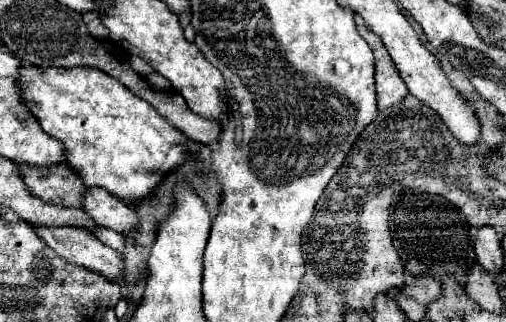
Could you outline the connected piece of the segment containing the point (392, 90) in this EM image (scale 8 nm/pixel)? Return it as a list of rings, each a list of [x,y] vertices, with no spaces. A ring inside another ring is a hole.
[[[357,26],[363,40],[369,44],[369,48],[375,54],[375,84],[377,84],[377,108],[383,110],[387,106],[393,106],[405,98],[409,92],[401,76],[397,74],[397,68],[393,66],[393,60],[389,58],[381,38],[373,34],[367,26]]]

